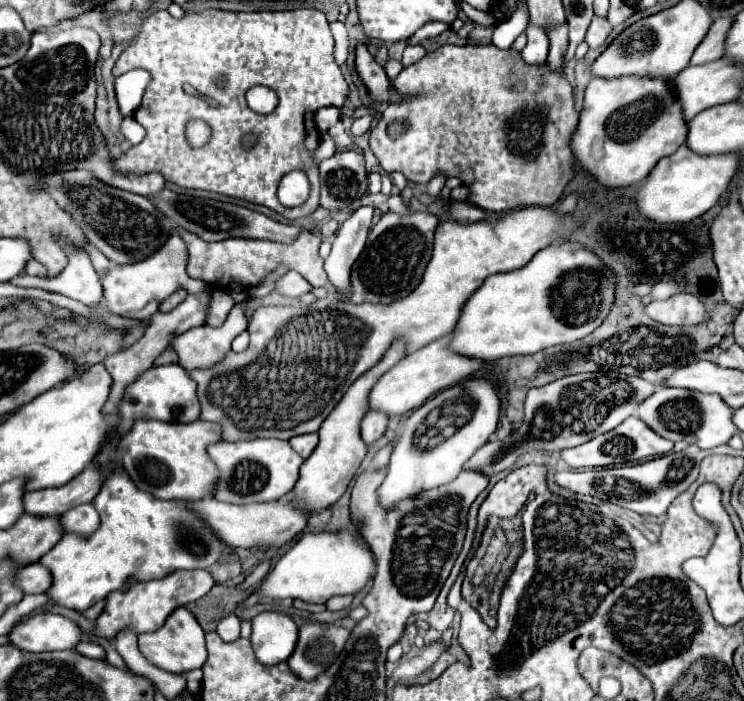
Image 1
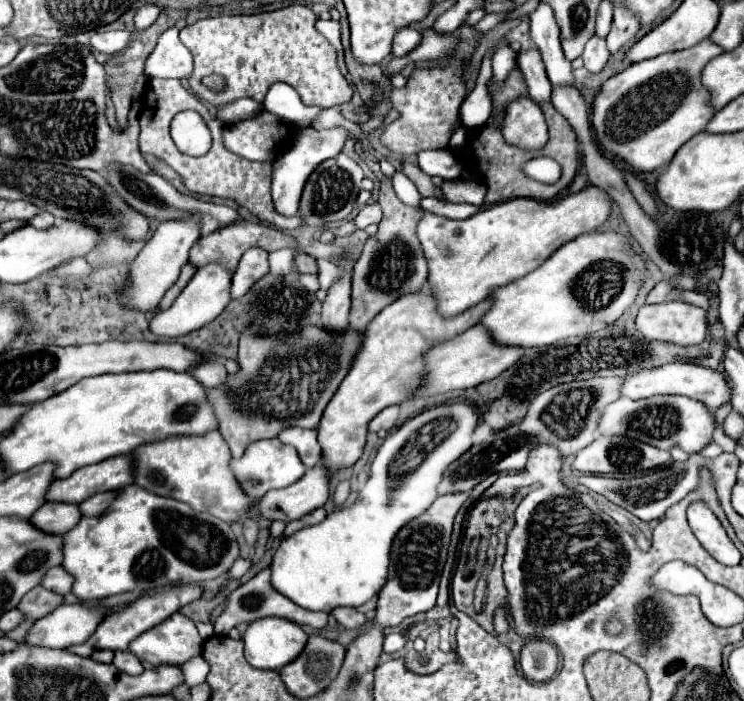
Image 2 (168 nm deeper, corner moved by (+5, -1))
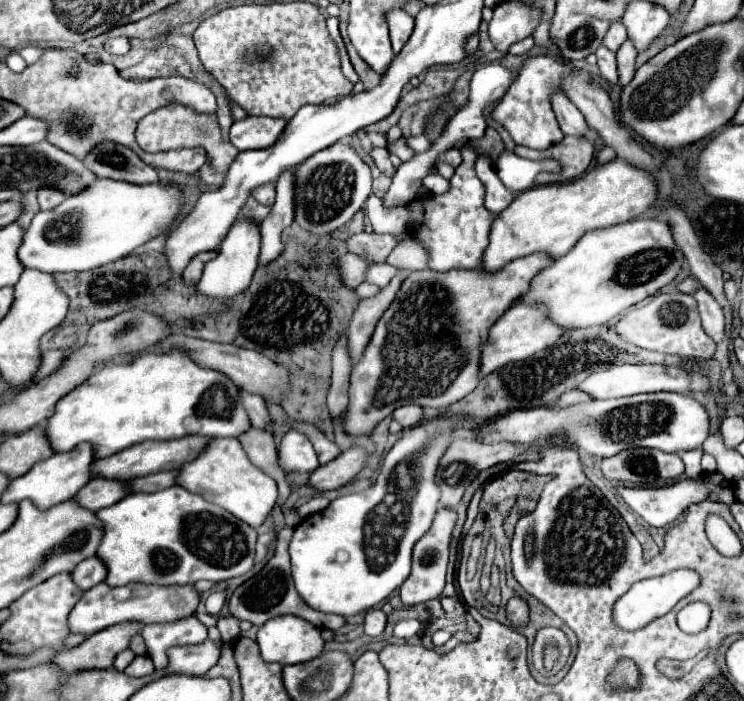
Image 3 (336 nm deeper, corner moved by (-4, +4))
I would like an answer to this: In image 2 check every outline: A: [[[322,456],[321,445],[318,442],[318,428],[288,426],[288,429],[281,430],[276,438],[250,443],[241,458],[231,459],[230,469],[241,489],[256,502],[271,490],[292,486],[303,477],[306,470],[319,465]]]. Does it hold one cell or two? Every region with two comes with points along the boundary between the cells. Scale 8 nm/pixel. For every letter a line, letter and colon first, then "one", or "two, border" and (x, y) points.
A: two, border (276, 436), (280, 441), (291, 445), (296, 450), (300, 460), (308, 468)

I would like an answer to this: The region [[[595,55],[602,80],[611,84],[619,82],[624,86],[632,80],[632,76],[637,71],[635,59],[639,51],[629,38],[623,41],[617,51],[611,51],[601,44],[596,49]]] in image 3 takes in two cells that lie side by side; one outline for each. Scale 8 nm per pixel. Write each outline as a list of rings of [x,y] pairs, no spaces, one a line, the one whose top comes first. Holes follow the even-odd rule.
[[[626,38],[622,45],[620,45],[620,48],[615,51],[618,78],[621,86],[628,84],[637,71],[635,69],[635,59],[637,55],[639,55],[639,51],[629,38]]]
[[[601,44],[596,49],[595,55],[597,58],[597,68],[599,68],[602,80],[611,84],[619,82],[615,51],[611,51]]]

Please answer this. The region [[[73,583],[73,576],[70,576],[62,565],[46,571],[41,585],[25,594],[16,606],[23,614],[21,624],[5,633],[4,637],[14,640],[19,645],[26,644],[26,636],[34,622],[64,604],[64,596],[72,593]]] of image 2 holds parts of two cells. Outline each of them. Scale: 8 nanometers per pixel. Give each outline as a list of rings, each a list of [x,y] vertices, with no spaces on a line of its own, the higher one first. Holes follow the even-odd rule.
[[[59,565],[46,571],[40,586],[60,594],[60,596],[65,596],[72,593],[73,583],[73,576],[70,576],[67,570],[62,565]]]
[[[37,586],[25,594],[17,608],[23,614],[21,624],[13,628],[10,632],[5,633],[5,638],[14,640],[17,644],[26,644],[26,636],[34,625],[36,620],[44,618],[45,615],[51,614],[53,610],[64,604],[64,596],[46,590],[43,586]]]

